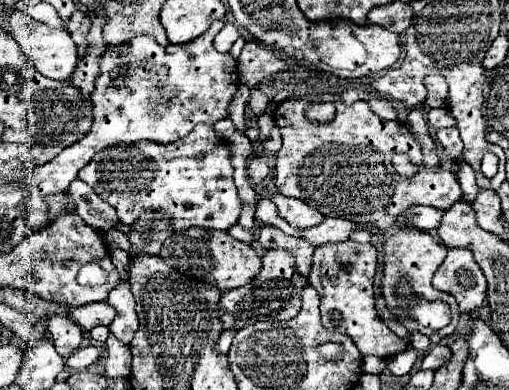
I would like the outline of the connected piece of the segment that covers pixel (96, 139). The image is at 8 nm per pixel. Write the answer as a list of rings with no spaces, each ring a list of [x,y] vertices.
[[[214,21],[206,33],[202,33],[194,43],[184,43],[182,47],[158,47],[154,39],[150,37],[138,37],[134,43],[126,47],[108,47],[106,55],[100,59],[100,77],[96,79],[96,87],[92,91],[92,103],[94,103],[94,125],[92,131],[78,143],[66,147],[60,155],[56,155],[50,163],[42,167],[28,169],[28,177],[24,178],[24,184],[28,193],[28,225],[34,229],[40,229],[42,223],[46,223],[46,203],[44,199],[48,195],[54,195],[58,191],[66,191],[66,187],[76,179],[78,171],[88,165],[88,161],[104,147],[120,145],[120,143],[136,143],[142,139],[154,141],[154,143],[172,143],[180,137],[186,137],[194,125],[206,123],[214,125],[220,119],[228,117],[228,107],[238,91],[237,61],[232,59],[230,53],[218,53],[212,45],[216,33],[224,27],[224,21]]]

